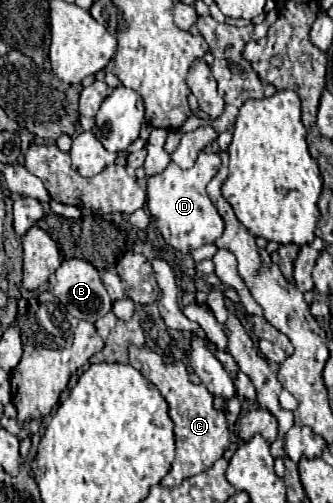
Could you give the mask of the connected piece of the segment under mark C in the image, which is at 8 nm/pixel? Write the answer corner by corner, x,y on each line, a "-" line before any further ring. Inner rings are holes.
128,346
128,356
130,356
130,366
134,366
146,380
150,380
164,396
164,400
168,402
170,418
174,422
176,458
172,462
170,472
164,476
162,484
176,486
184,478
210,468
218,458
222,458
224,450
228,448
230,430
228,430
226,414
214,408
212,404
214,398
210,396
206,386
190,382
188,366
182,360
168,360
166,356
158,354
148,346

